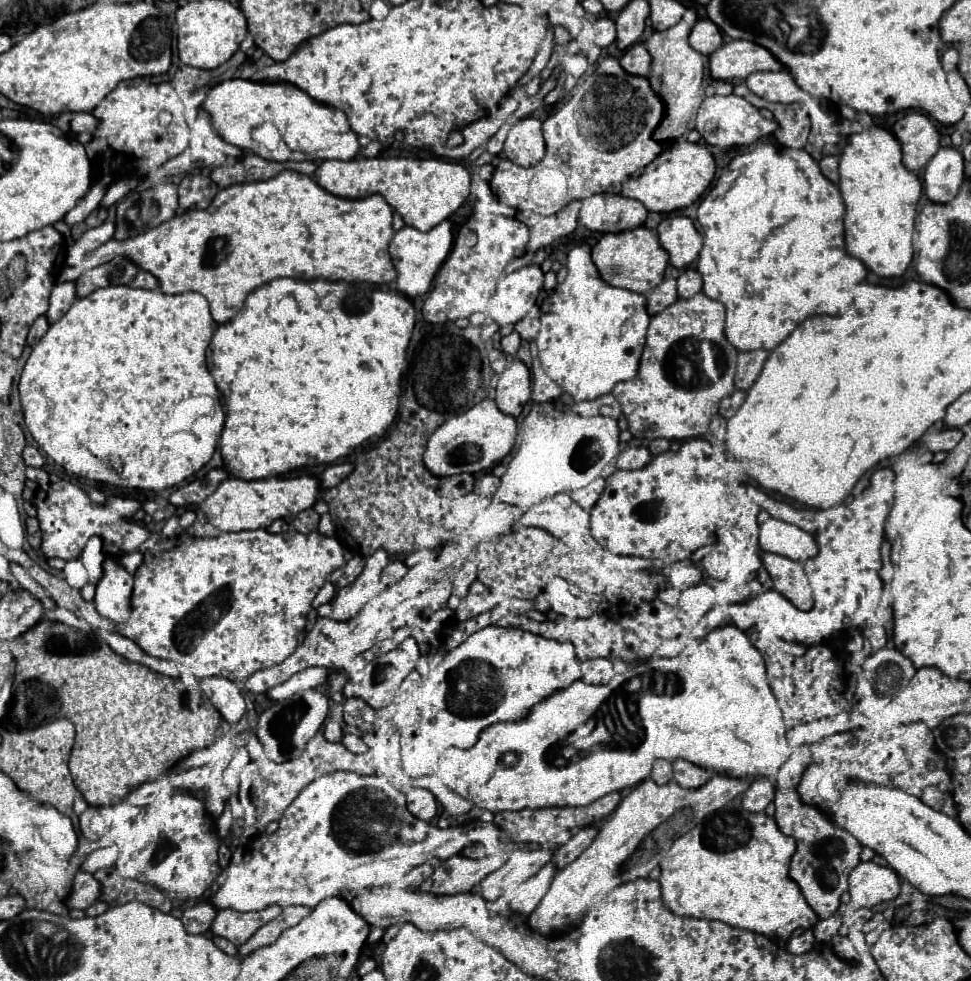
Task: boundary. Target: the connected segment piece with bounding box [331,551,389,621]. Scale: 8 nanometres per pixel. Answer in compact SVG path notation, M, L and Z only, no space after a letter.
M377 551L375 555L367 557L363 573L349 583L347 587L339 589L335 599L333 599L333 615L331 619L335 621L349 621L353 619L379 591L379 575L383 567L389 563L385 551Z

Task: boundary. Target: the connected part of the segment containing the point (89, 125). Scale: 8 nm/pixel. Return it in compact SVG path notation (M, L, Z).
M75 113L69 121L73 133L91 133L95 127L95 119L91 113Z

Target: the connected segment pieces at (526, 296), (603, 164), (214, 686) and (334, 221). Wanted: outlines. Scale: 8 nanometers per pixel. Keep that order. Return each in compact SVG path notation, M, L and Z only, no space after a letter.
M535 265L503 273L497 283L497 293L491 297L487 305L487 315L499 327L515 325L535 305L541 287L543 287L543 273Z
M607 57L591 75L589 87L585 87L585 91L581 91L579 95L573 95L573 99L561 105L561 109L553 117L543 121L545 157L533 167L517 167L509 159L501 159L489 183L491 191L501 203L515 205L517 209L531 209L539 215L553 215L569 201L587 199L595 193L619 195L623 183L637 171L645 169L657 157L661 145L651 139L651 133L657 127L659 119L661 103L649 89L647 79L627 75L617 59Z
M223 677L203 679L201 691L209 697L209 701L215 705L215 709L227 723L235 725L245 715L245 695L233 681Z
M281 171L279 175L271 177L271 179L265 179L265 181L259 181L259 183L241 183L241 185L235 185L235 187L223 187L215 199L211 201L211 205L207 209L189 209L181 215L175 215L173 219L169 221L163 221L159 227L153 227L151 231L143 233L143 235L137 235L135 239L125 239L125 241L115 241L115 239L109 239L107 243L103 243L101 247L97 247L93 253L89 253L85 257L85 261L81 263L83 269L93 269L93 267L99 267L103 263L109 263L117 257L123 257L127 259L129 263L133 263L135 267L151 273L157 283L159 283L159 289L165 293L165 295L181 295L185 291L197 291L201 295L207 297L207 301L211 303L211 317L217 325L221 323L227 323L231 321L243 307L247 295L257 289L259 285L267 283L267 281L273 281L277 277L291 277L291 279L303 279L303 281L315 281L315 279L325 279L325 281L367 281L367 283L377 283L377 285L383 285L383 283L389 283L395 279L395 269L391 265L391 259L387 255L387 243L393 235L393 229L391 229L391 207L387 205L387 201L381 197L381 195L371 195L367 199L341 199L341 197L335 197L331 193L327 193L325 189L321 189L311 177L303 175L303 173L297 173L297 171Z

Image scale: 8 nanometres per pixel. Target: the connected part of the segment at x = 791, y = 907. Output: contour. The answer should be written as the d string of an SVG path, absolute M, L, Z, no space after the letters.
M729 803L665 851L659 863L661 899L679 917L715 919L761 935L789 937L795 929L809 929L817 921L797 883L787 875L793 853L795 839L783 835L769 815L743 811L741 805Z

